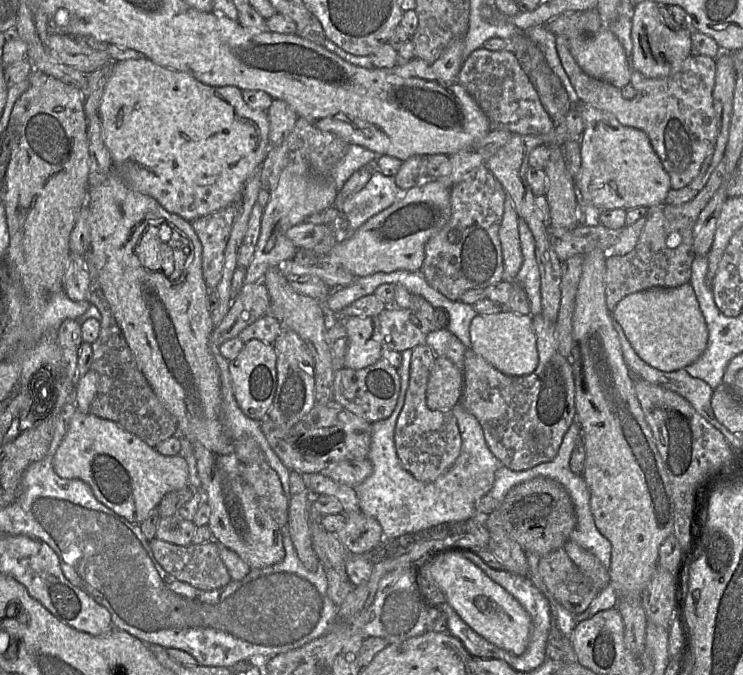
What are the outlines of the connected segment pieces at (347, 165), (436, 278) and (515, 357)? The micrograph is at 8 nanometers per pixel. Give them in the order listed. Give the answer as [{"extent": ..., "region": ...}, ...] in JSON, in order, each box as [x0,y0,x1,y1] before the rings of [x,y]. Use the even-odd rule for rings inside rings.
[{"extent":[330,144,378,190],"region":[[[350,144],[344,157],[334,166],[330,173],[337,189],[339,190],[345,182],[357,170],[363,166],[371,166],[378,155],[363,146]]]},{"extent":[421,165,505,301],"region":[[[486,165],[480,166],[451,188],[449,220],[425,244],[421,268],[428,284],[448,299],[458,301],[469,289],[484,289],[503,280],[499,227],[505,200],[504,188]]]},{"extent":[469,309,539,376],"region":[[[504,309],[495,314],[476,315],[469,326],[471,348],[506,375],[523,376],[532,373],[539,358],[531,316]]]}]

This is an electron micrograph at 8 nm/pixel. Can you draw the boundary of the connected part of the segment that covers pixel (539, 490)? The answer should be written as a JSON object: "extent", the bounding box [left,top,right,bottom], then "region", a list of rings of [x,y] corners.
{"extent":[482,477,576,558],"region":[[[537,477],[515,486],[501,505],[489,515],[482,516],[482,520],[491,533],[506,534],[526,554],[539,558],[562,549],[570,540],[576,525],[575,511],[568,492],[559,482],[547,477]]]}

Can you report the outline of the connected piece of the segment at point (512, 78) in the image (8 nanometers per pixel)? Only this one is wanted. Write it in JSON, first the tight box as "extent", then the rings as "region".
{"extent":[457,47,554,136],"region":[[[482,47],[473,51],[463,61],[457,81],[485,113],[491,130],[534,136],[547,134],[554,127],[535,87],[509,50],[489,51]]]}

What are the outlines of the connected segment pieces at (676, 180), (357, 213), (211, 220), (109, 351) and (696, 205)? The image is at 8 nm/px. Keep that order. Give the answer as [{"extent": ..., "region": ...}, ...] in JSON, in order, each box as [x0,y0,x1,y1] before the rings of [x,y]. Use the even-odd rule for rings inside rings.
[{"extent":[556,36,717,189],"region":[[[556,36],[556,50],[577,99],[609,112],[624,126],[644,131],[670,177],[671,189],[688,186],[699,175],[705,159],[712,153],[717,135],[713,90],[716,58],[691,54],[681,69],[665,78],[648,78],[632,69],[630,84],[636,90],[633,99],[622,96],[621,89],[587,75],[577,64],[569,48],[569,39]]]},{"extent":[340,169,402,233],"region":[[[374,169],[369,182],[340,207],[346,217],[346,231],[352,233],[357,230],[371,217],[400,199],[402,193],[393,176],[385,176]]]},{"extent":[191,205,235,288],"region":[[[229,205],[191,222],[203,247],[202,272],[208,288],[215,288],[222,277],[224,252],[235,215],[235,206]]]},{"extent":[84,249,178,448],"region":[[[90,249],[84,254],[84,258],[90,276],[88,301],[94,304],[101,314],[99,336],[91,344],[93,350],[91,368],[98,374],[98,386],[88,412],[117,423],[150,447],[155,448],[159,443],[178,434],[177,421],[159,401],[139,369],[103,293],[94,256]]]},{"extent":[605,160,725,313],"region":[[[722,160],[714,169],[703,189],[691,201],[681,205],[659,204],[648,208],[646,224],[636,246],[625,255],[607,255],[605,262],[606,305],[612,313],[615,306],[625,296],[654,287],[675,288],[689,283],[692,263],[696,257],[693,248],[693,230],[699,214],[723,183],[725,163]]]}]

